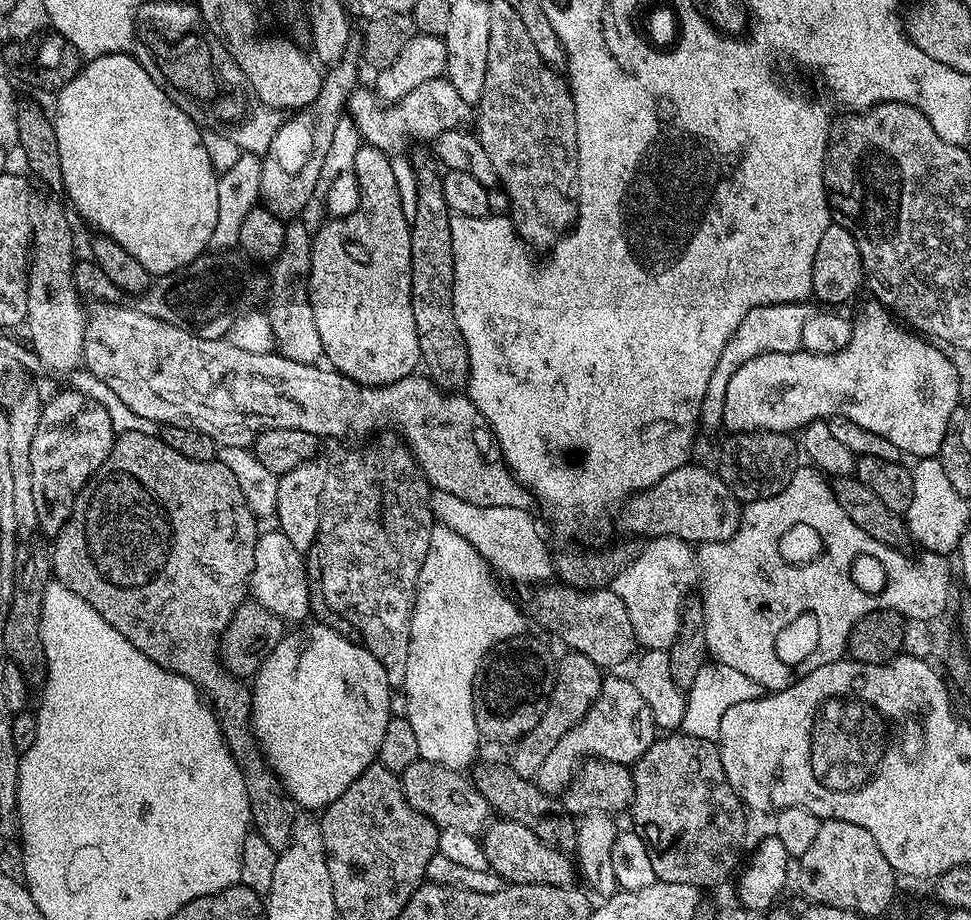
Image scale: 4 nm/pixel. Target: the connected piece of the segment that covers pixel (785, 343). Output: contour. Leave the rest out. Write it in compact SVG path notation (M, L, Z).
M807 303L771 304L758 306L738 322L738 330L726 342L722 354L718 358L718 366L714 366L714 374L710 374L710 383L706 386L706 396L702 398L700 424L703 427L719 429L722 424L722 406L726 402L726 386L730 378L734 378L734 370L742 366L742 362L750 362L763 352L798 352L801 351L802 326L806 326L806 318L810 315Z

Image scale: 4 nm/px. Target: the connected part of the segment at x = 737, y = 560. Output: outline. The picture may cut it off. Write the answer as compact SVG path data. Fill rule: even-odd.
M807 466L797 467L796 472L793 473L790 482L780 491L780 500L776 500L776 504L763 504L760 500L760 508L768 508L768 516L764 516L764 512L742 512L742 519L739 521L739 525L744 528L744 536L739 536L738 533L732 535L728 540L728 584L712 584L712 624L706 624L706 646L708 647L708 655L713 661L718 663L725 663L726 666L732 666L735 670L746 674L747 677L752 678L755 682L760 683L764 689L768 692L781 692L784 688L790 687L792 684L796 684L803 678L806 674L810 674L814 670L818 670L816 664L816 656L810 656L806 660L806 664L796 664L796 666L786 666L784 658L780 662L780 648L774 648L776 644L776 634L780 632L781 625L788 624L788 621L792 620L798 612L806 610L806 608L816 608L816 614L818 614L818 624L820 624L820 636L824 638L826 642L826 634L830 636L832 632L832 650L826 650L826 658L833 656L835 660L841 659L845 655L846 649L848 647L848 639L850 638L850 630L854 630L854 626L859 620L861 620L866 614L870 614L874 610L879 608L895 608L897 612L901 612L904 617L909 620L927 620L929 622L935 621L935 616L940 616L944 612L944 607L948 604L948 560L944 558L937 559L936 562L936 584L928 584L928 576L923 572L922 569L916 568L916 564L912 560L907 560L903 555L905 554L899 548L891 548L886 546L882 542L878 542L874 538L870 538L870 534L866 534L866 530L862 530L858 526L854 526L854 522L850 520L850 514L846 514L846 510L842 510L842 506L838 504L838 498L834 498L832 493L832 485L826 479L823 472L817 470L815 467ZM796 520L804 520L804 524L816 524L816 528L820 528L820 532L823 532L825 543L829 544L827 549L828 557L824 557L821 560L820 564L812 564L812 568L784 568L784 564L780 564L780 556L776 556L776 536L780 536L780 528L788 528L788 524L796 524ZM859 552L872 552L876 556L880 556L880 560L890 566L888 568L888 574L890 574L890 568L892 568L892 592L888 590L884 594L884 598L870 598L868 595L864 595L863 592L860 592L856 588L855 584L852 584L852 581L849 580L847 574L848 561L852 560L852 556L859 555Z

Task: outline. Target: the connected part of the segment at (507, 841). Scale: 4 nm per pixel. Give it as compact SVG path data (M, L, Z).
M496 818L482 833L484 859L491 871L497 872L508 884L553 884L567 888L578 880L578 868L565 849L548 844L534 830L526 830L513 820Z

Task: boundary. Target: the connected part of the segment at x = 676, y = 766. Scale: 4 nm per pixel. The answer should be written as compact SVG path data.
M676 730L655 739L649 749L631 765L631 769L634 782L630 805L631 827L648 841L650 863L654 866L654 874L659 883L685 884L707 890L722 883L732 871L737 871L741 863L740 851L744 848L746 809L730 786L726 770L722 770L720 745L717 741L692 737Z

